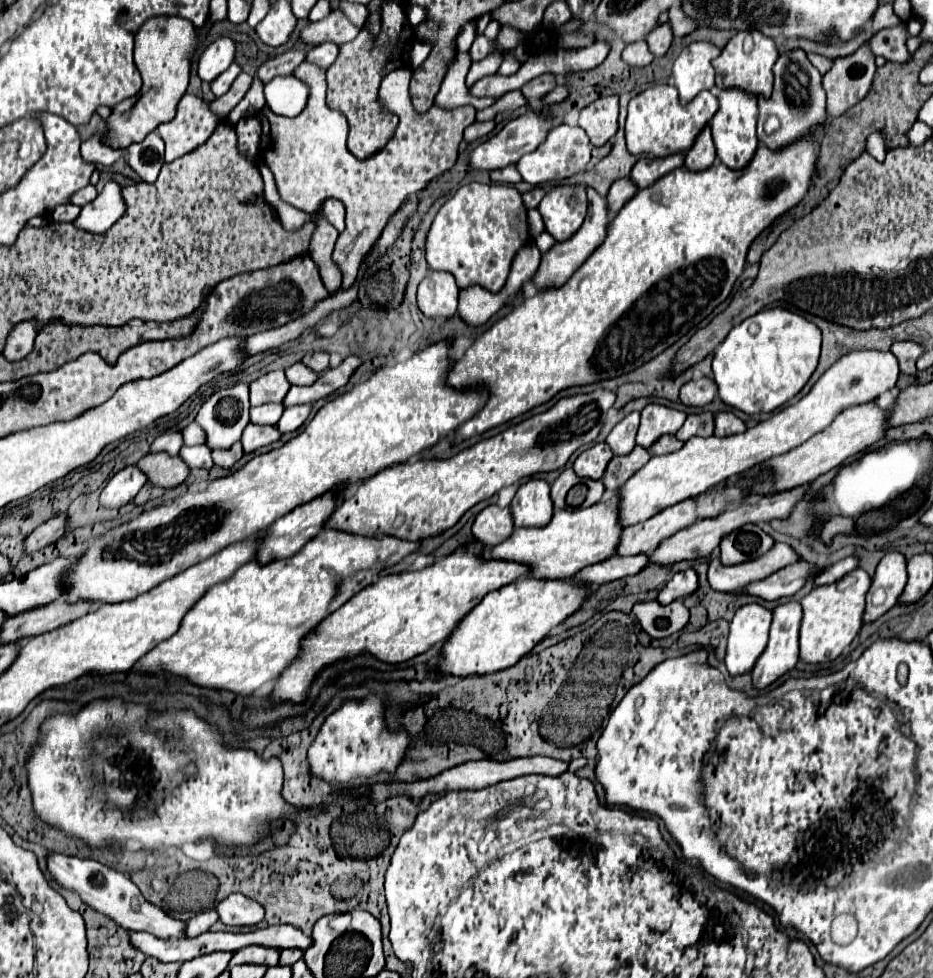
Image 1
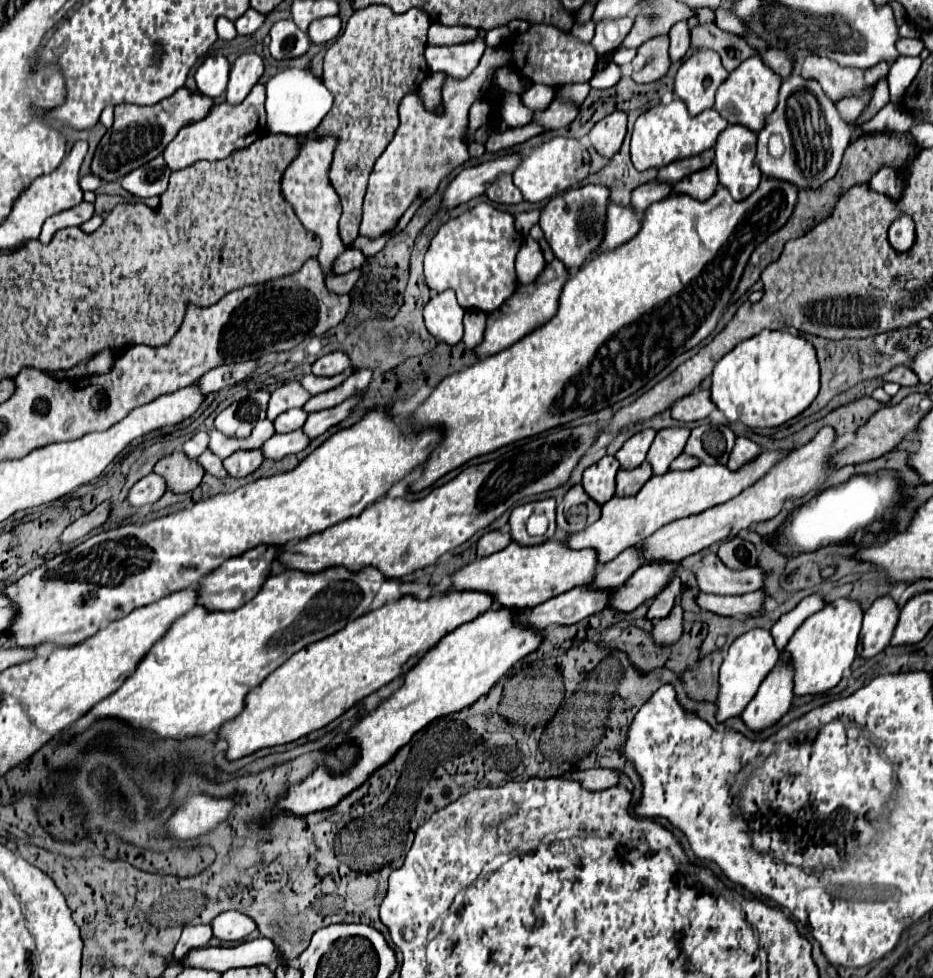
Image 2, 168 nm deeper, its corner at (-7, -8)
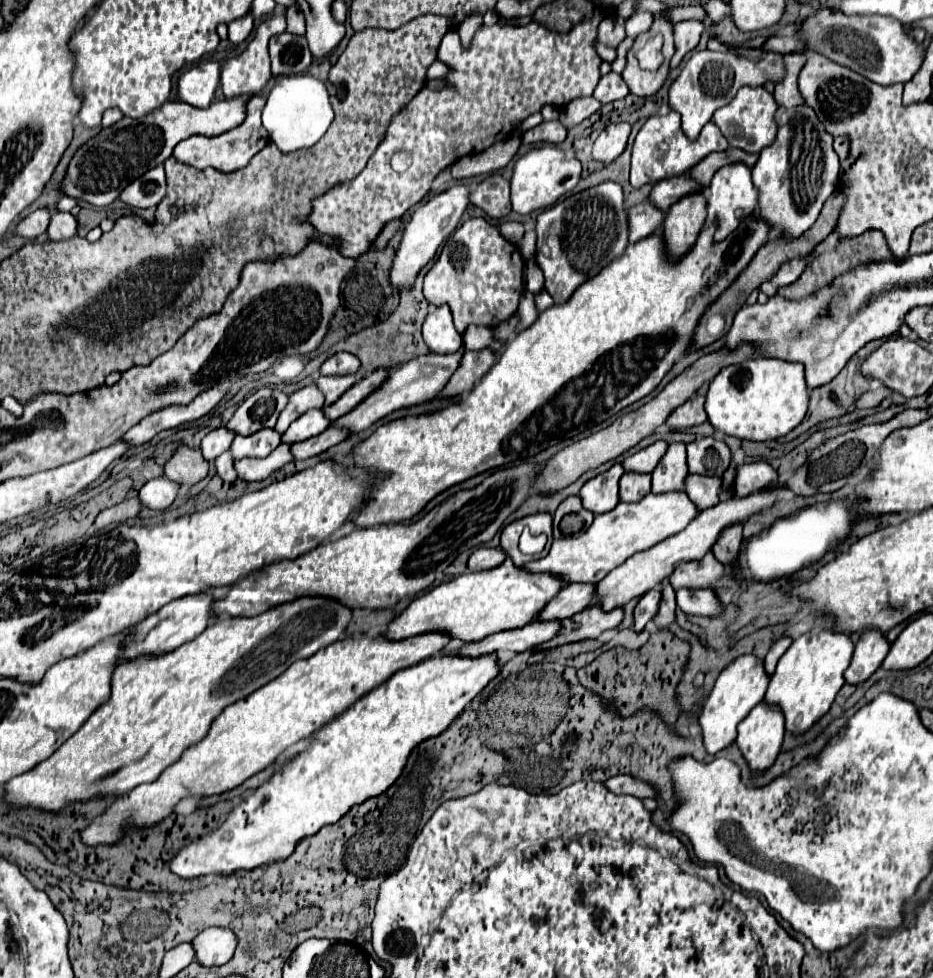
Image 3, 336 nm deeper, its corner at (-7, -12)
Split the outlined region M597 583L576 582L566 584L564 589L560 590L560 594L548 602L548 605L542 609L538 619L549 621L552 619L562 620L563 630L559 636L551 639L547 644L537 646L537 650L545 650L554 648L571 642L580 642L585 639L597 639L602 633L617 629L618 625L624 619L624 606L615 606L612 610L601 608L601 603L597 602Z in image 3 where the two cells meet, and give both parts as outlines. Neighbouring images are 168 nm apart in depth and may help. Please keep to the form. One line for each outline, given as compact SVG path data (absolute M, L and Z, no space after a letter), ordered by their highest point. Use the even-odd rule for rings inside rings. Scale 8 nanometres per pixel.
M576 582L566 584L566 587L560 590L560 594L551 599L548 605L542 609L538 619L545 621L568 619L568 617L580 613L580 610L596 600L597 583Z
M595 601L588 604L580 613L562 620L563 630L559 636L547 644L537 646L537 650L554 648L571 642L585 639L597 639L602 633L617 629L624 619L624 606L615 606L612 610L601 608L601 603Z

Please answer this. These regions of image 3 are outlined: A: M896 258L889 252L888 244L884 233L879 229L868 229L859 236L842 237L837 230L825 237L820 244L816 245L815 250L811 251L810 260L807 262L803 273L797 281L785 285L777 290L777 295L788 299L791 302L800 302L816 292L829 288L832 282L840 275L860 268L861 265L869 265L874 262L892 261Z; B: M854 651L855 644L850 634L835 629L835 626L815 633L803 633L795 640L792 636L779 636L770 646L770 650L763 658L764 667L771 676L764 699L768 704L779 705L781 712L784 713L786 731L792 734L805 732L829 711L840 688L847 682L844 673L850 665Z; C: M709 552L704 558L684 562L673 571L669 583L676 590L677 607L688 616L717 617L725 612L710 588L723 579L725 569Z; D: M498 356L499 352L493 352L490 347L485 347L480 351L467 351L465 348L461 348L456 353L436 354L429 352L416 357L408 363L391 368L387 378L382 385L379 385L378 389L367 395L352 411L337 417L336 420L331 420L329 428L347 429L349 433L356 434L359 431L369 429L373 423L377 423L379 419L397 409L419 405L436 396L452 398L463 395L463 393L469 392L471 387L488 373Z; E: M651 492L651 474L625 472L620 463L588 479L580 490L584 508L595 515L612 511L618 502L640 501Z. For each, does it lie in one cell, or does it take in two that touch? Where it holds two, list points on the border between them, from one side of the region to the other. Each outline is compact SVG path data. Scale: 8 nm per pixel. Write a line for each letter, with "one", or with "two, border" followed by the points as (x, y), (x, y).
A: one
B: two, border (793, 640), (779, 657), (772, 675)
C: two, border (709, 589), (678, 588), (676, 590)
D: two, border (465, 350), (445, 385), (438, 393), (439, 395)
E: two, border (625, 472), (618, 480), (619, 501)

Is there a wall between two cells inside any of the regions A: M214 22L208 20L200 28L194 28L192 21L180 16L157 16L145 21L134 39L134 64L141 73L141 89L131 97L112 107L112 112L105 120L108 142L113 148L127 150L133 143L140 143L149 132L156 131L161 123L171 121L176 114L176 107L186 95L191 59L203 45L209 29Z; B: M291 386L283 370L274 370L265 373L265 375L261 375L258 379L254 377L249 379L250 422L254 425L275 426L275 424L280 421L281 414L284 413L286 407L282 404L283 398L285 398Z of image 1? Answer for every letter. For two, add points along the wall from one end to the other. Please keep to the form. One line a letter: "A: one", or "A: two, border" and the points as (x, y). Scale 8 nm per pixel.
A: one
B: two, border (281, 403), (264, 402), (250, 406)

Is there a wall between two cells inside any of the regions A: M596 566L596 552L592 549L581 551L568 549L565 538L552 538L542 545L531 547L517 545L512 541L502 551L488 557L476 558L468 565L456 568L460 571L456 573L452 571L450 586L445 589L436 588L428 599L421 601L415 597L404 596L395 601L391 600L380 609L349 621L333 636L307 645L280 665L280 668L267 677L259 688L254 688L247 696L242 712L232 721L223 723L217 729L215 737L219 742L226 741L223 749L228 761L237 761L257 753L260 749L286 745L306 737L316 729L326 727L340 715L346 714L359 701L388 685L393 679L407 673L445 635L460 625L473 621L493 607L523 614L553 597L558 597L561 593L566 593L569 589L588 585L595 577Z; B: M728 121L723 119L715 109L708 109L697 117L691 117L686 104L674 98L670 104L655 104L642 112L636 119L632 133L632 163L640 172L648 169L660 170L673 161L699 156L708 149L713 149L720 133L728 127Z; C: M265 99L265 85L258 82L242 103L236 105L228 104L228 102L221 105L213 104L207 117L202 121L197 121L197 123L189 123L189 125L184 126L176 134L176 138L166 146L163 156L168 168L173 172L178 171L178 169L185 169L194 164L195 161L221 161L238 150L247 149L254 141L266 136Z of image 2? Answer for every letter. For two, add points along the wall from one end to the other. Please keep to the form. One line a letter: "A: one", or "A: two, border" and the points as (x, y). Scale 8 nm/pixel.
A: two, border (446, 588), (458, 591), (473, 589), (485, 592), (492, 598), (494, 606)
B: one
C: one

